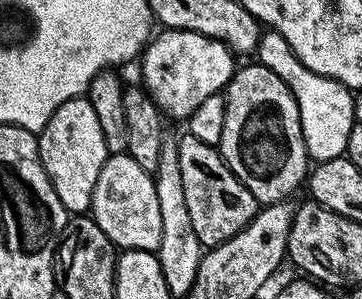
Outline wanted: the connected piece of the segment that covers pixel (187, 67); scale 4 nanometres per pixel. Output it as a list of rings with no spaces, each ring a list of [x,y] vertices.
[[[166,29],[157,37],[158,34],[141,54],[141,84],[167,118],[189,119],[208,95],[222,93],[229,85],[236,68],[235,54],[224,42],[187,29]]]

